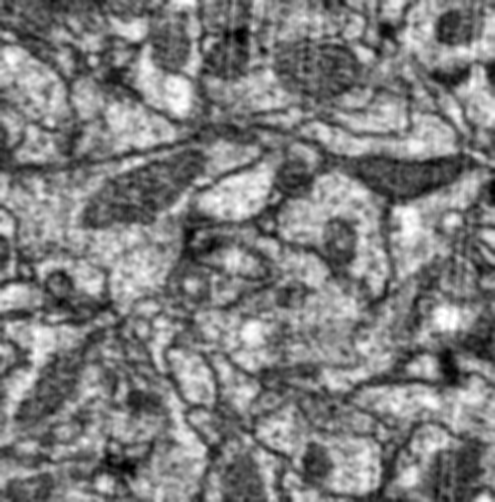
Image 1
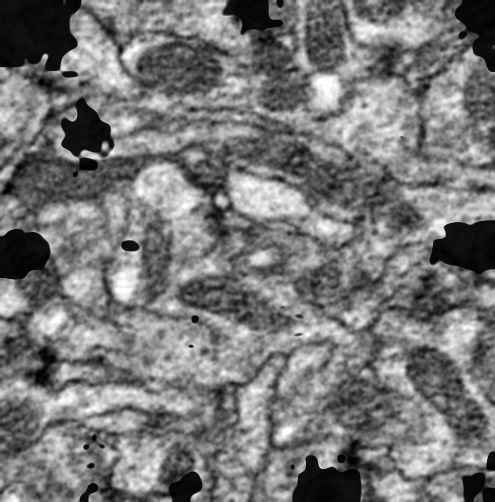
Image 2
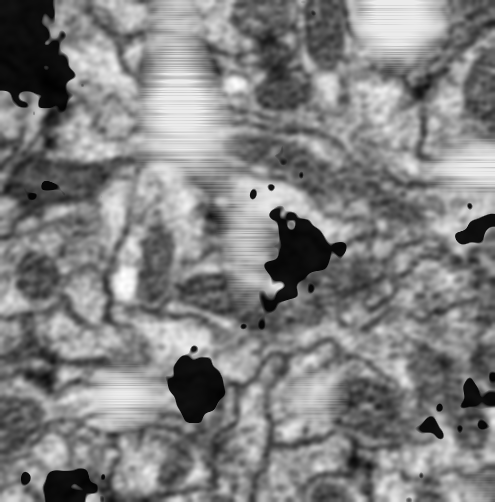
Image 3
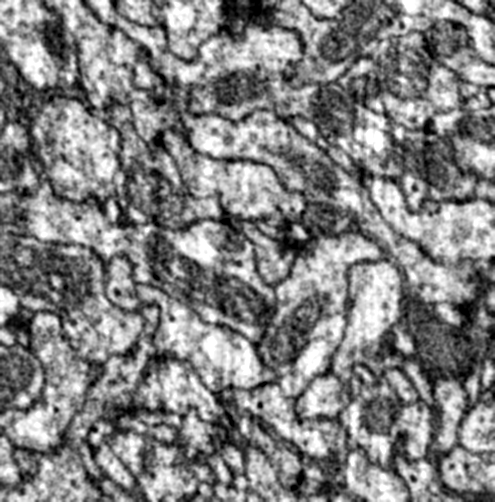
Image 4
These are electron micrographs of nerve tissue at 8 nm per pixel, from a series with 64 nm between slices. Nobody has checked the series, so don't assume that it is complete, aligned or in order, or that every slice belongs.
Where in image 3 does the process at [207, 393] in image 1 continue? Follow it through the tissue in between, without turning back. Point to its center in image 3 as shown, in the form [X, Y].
[305, 363]

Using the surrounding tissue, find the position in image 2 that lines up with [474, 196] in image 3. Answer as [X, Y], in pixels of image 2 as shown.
[474, 196]

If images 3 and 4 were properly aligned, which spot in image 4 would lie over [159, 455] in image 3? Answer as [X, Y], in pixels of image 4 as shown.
[168, 458]

